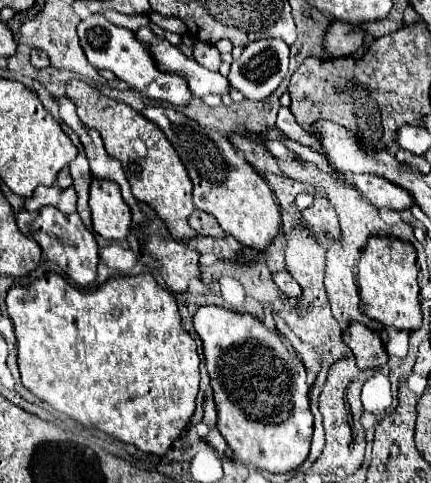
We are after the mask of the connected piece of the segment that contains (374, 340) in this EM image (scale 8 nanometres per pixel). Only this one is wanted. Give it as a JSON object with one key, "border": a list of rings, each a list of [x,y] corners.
{"border":[[[351,322],[351,326],[343,332],[343,340],[353,350],[359,370],[381,368],[389,360],[381,342],[381,334],[367,328],[365,324]]]}

